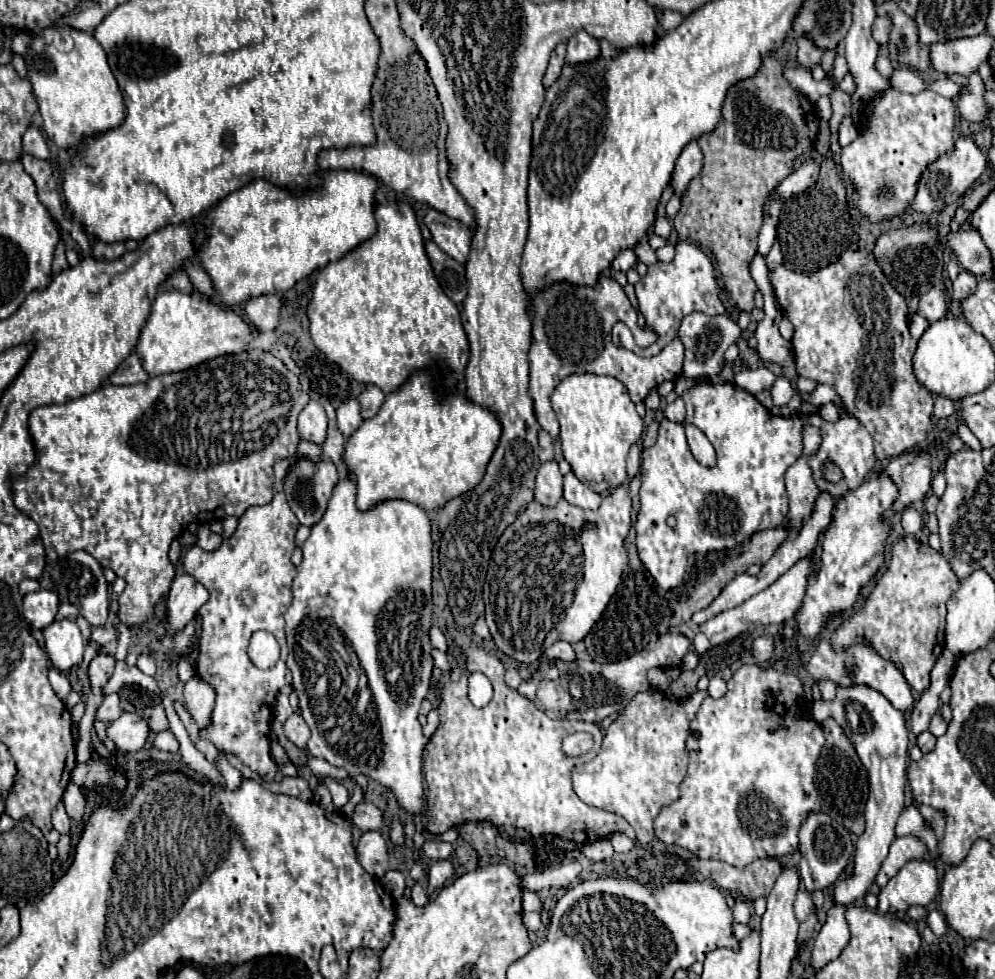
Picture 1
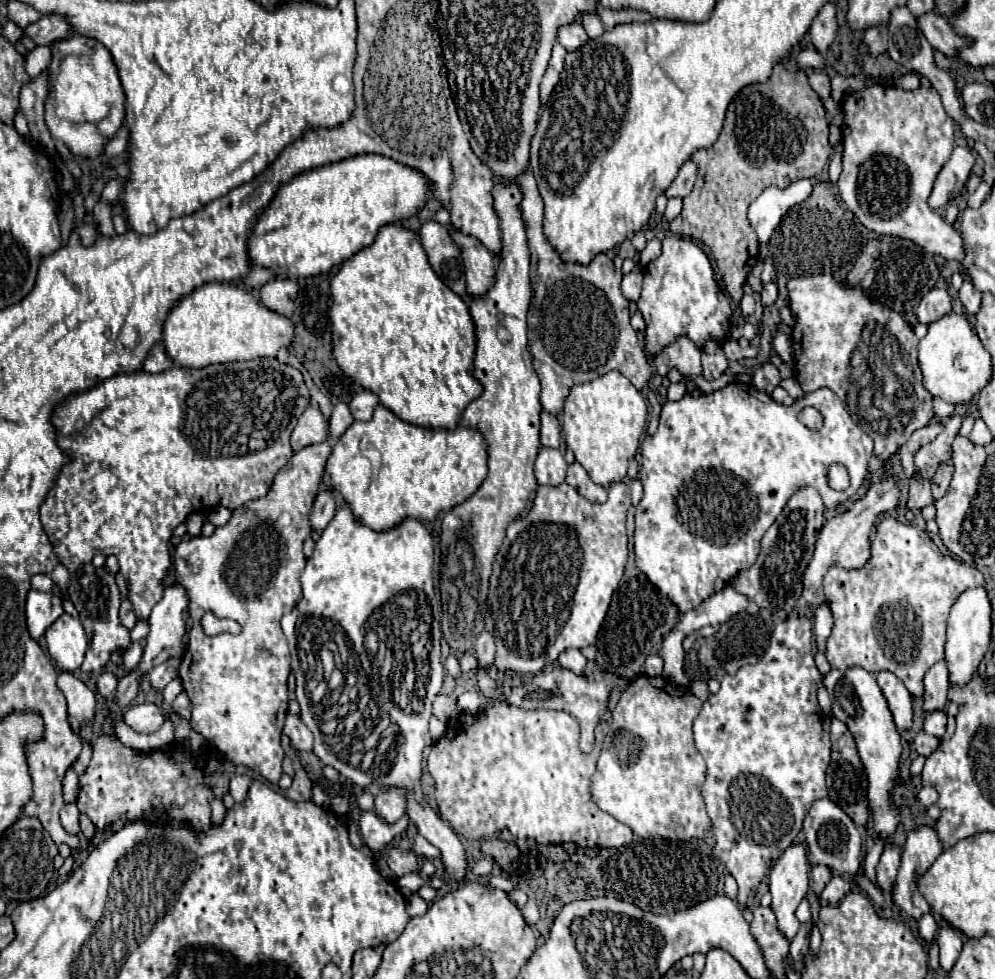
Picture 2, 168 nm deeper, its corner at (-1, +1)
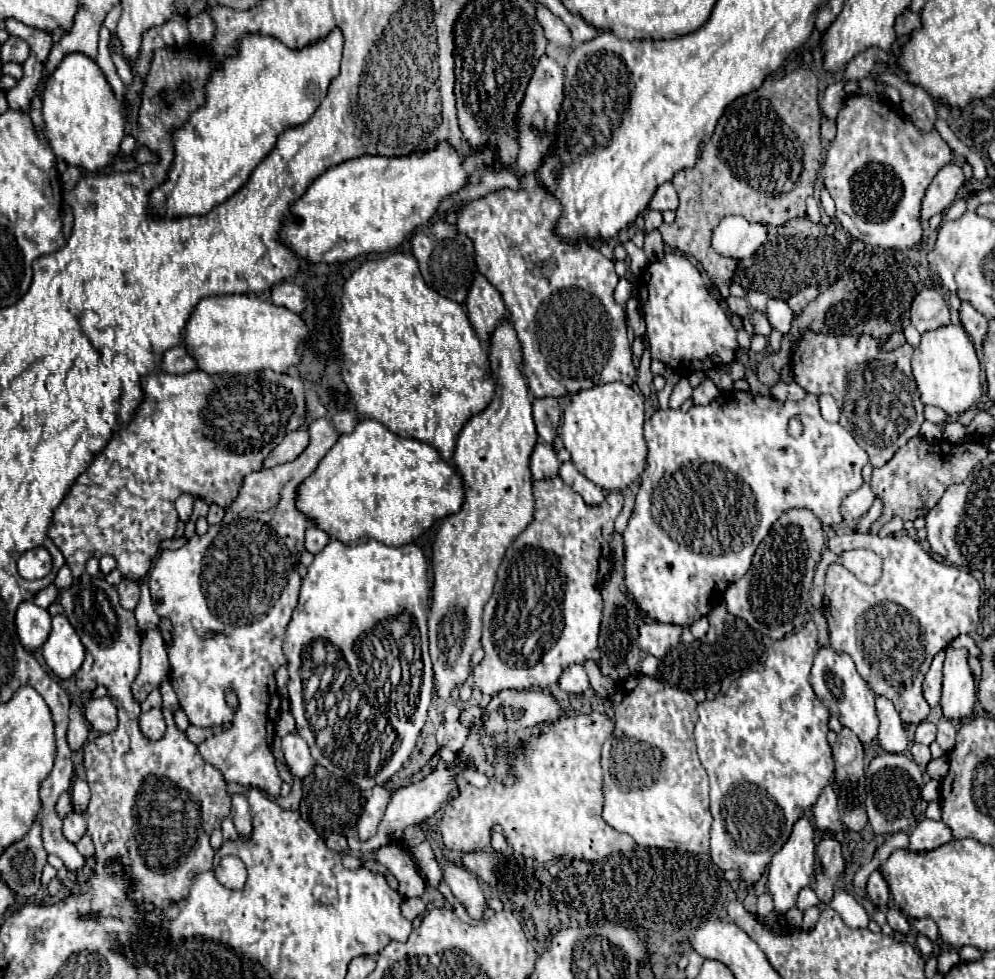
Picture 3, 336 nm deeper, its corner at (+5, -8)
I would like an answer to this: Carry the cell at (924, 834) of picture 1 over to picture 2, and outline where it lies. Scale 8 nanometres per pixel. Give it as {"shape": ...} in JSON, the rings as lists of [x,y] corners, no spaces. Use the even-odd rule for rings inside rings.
{"shape":[[[923,787],[923,789],[919,791],[917,799],[919,799],[919,803],[927,809],[929,805],[933,805],[933,803],[937,801],[937,791],[935,791],[935,789],[929,789],[929,787]]]}

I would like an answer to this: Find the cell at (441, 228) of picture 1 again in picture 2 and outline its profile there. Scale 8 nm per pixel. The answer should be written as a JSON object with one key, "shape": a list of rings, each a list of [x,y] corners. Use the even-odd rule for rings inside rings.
{"shape":[[[449,227],[449,235],[461,251],[469,295],[483,295],[493,283],[495,255],[475,237]]]}

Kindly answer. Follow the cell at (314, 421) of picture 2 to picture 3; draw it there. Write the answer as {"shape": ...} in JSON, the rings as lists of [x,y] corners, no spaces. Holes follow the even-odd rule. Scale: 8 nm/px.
{"shape":[[[299,428],[291,434],[287,434],[271,452],[269,456],[263,460],[263,466],[265,468],[273,468],[277,464],[285,464],[285,462],[291,462],[295,460],[305,448],[307,448],[307,442],[309,442],[309,434],[305,428]]]}

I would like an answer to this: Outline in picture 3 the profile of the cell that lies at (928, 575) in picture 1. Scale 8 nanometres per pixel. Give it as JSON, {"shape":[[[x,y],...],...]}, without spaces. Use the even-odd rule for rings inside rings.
{"shape":[[[837,534],[831,536],[827,542],[827,548],[835,554],[841,554],[845,550],[855,548],[867,548],[873,550],[877,556],[883,558],[883,578],[875,586],[867,586],[859,582],[847,568],[841,564],[831,564],[825,578],[825,600],[823,600],[823,612],[829,622],[829,634],[831,634],[831,646],[835,650],[843,650],[849,654],[863,676],[863,680],[871,686],[871,690],[877,696],[883,696],[893,702],[897,708],[903,724],[919,724],[929,716],[929,704],[921,694],[923,676],[931,666],[933,656],[943,650],[953,638],[959,634],[973,634],[979,624],[979,582],[973,578],[973,574],[959,570],[955,566],[945,566],[937,560],[933,560],[913,538],[907,534],[901,536],[873,536],[873,534]]]}

